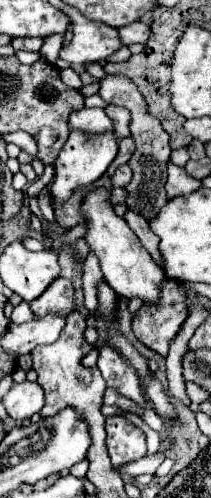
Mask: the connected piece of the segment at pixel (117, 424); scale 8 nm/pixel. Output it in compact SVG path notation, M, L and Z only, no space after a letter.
M121 416L107 418L105 428L107 428L105 444L115 468L123 466L125 462L139 460L147 454L145 434L133 424L129 424L125 418Z

